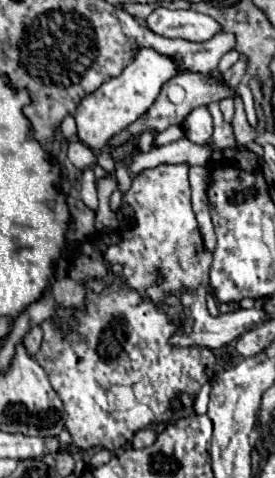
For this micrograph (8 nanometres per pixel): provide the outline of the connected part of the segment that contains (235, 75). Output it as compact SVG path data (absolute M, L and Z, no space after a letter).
M241 57L229 71L225 71L225 73L221 73L221 77L223 77L223 83L227 83L229 87L237 87L237 83L241 81L241 77L245 75L245 67L247 67L247 63L245 63L245 59Z

